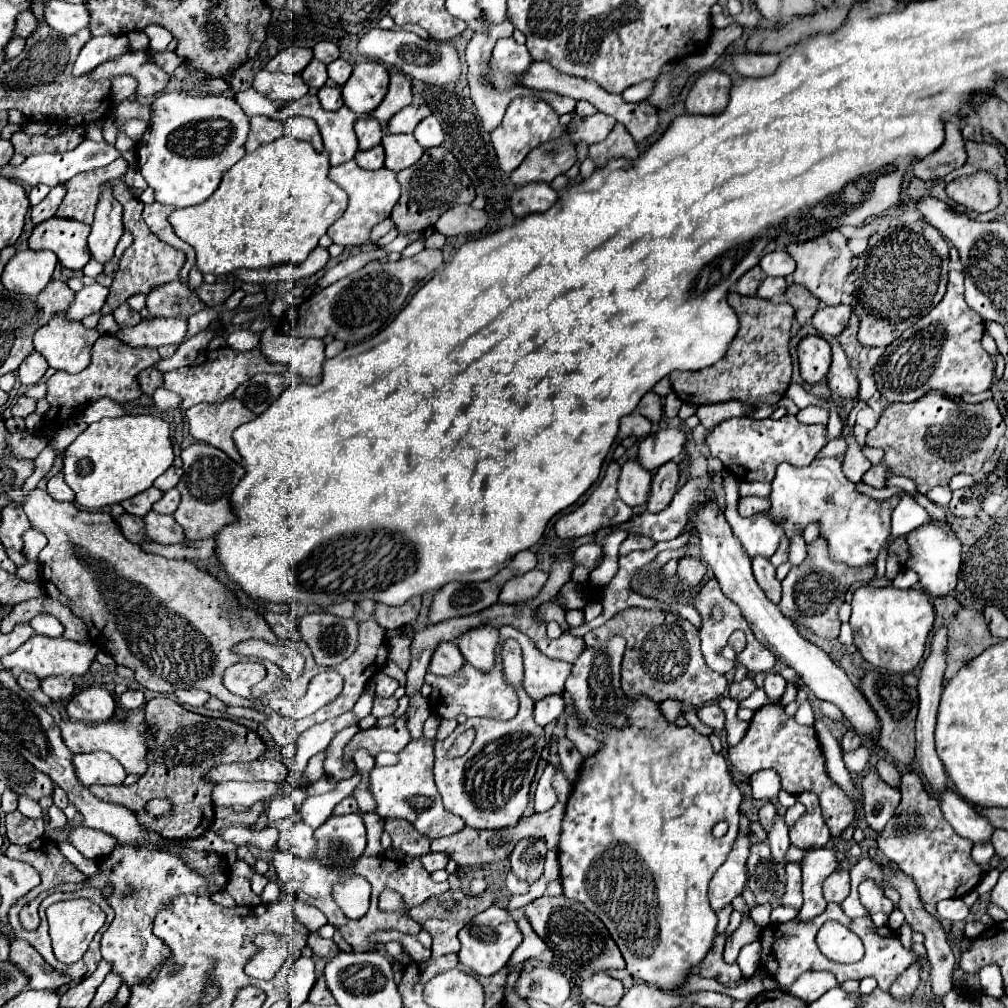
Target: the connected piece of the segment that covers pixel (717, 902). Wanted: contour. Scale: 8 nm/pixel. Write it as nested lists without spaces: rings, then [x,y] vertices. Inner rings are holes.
[[[746,829],[746,831],[740,831],[726,863],[718,867],[718,871],[714,873],[710,881],[708,899],[714,911],[722,909],[724,905],[728,905],[734,897],[738,897],[744,891],[748,855],[750,855],[750,831]]]

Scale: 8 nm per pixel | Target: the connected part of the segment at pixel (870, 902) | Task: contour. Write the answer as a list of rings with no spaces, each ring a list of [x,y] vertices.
[[[862,881],[858,885],[858,893],[860,893],[860,901],[862,905],[872,913],[878,913],[878,911],[884,911],[884,913],[892,913],[894,905],[892,901],[884,895],[882,887],[876,883],[876,881]]]

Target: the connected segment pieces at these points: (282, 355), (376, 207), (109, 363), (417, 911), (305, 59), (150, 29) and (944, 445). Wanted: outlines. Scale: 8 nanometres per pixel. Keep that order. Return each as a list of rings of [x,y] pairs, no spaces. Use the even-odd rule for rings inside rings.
[[[270,326],[262,335],[260,351],[270,363],[282,363],[292,367],[302,377],[320,377],[324,363],[324,341],[322,339],[296,339],[284,335]]]
[[[348,161],[348,163],[342,163],[338,167],[332,167],[328,177],[338,187],[342,187],[350,199],[350,205],[344,211],[344,215],[328,229],[328,237],[338,245],[362,245],[362,243],[366,243],[372,227],[378,225],[380,221],[384,221],[386,217],[390,217],[394,205],[400,199],[400,183],[396,179],[396,173],[386,169],[386,167],[382,167],[378,171],[366,171],[366,169],[360,169],[356,165],[356,161]]]
[[[102,335],[96,343],[94,343],[94,355],[92,355],[92,363],[76,375],[70,375],[66,371],[58,371],[56,375],[52,375],[46,385],[48,385],[48,403],[50,403],[50,411],[46,413],[44,421],[48,425],[62,425],[66,421],[70,421],[72,417],[76,417],[80,413],[82,407],[98,401],[100,397],[110,397],[116,403],[128,403],[134,401],[142,395],[138,383],[136,383],[136,375],[144,369],[148,369],[152,363],[158,363],[160,355],[156,349],[134,349],[134,347],[126,347],[122,341],[118,341],[114,335]]]
[[[448,889],[442,895],[430,897],[428,901],[424,901],[422,905],[410,909],[410,917],[414,921],[420,923],[420,927],[424,931],[428,931],[432,935],[432,957],[440,957],[446,953],[458,953],[460,951],[460,941],[458,941],[458,931],[464,927],[464,923],[468,923],[474,915],[482,913],[484,909],[488,909],[494,901],[494,889],[486,889],[482,895],[478,897],[468,897],[468,893],[464,891],[452,891]]]
[[[288,47],[278,53],[274,59],[268,61],[268,71],[282,71],[282,73],[302,73],[304,67],[312,61],[312,49],[304,47]]]
[[[158,23],[148,25],[144,29],[144,33],[150,37],[150,47],[154,47],[154,49],[166,49],[168,43],[172,41],[172,33],[166,27],[158,25]]]
[[[932,391],[914,403],[890,403],[878,425],[866,435],[866,445],[880,447],[884,459],[866,471],[862,481],[882,489],[888,473],[904,475],[926,495],[936,485],[948,485],[956,473],[978,473],[982,463],[992,457],[1000,437],[1004,437],[1004,419],[992,399],[968,405],[960,397]]]

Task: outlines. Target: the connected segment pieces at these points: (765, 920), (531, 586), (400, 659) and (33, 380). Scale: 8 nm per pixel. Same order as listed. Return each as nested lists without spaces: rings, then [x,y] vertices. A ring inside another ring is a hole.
[[[771,903],[760,905],[751,910],[752,920],[760,927],[764,928],[770,925],[770,913],[772,910]]]
[[[532,569],[524,575],[518,575],[516,579],[510,579],[502,591],[500,591],[500,601],[502,603],[520,603],[530,601],[530,597],[536,597],[546,583],[548,575],[540,569]]]
[[[402,635],[390,639],[387,643],[388,659],[394,661],[404,672],[408,670],[410,665],[410,645],[411,639]]]
[[[34,351],[34,353],[20,365],[20,369],[18,369],[18,379],[20,379],[22,385],[36,385],[36,383],[44,377],[46,369],[48,369],[46,359]]]

